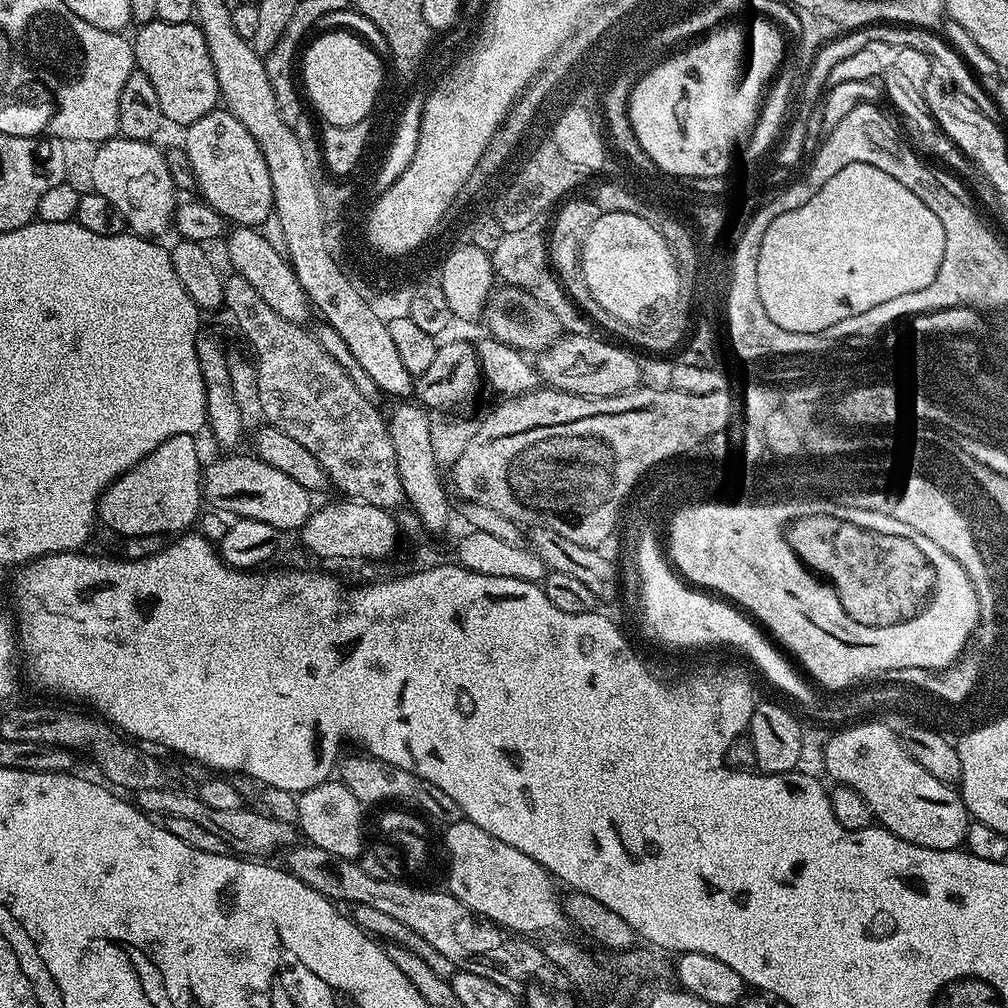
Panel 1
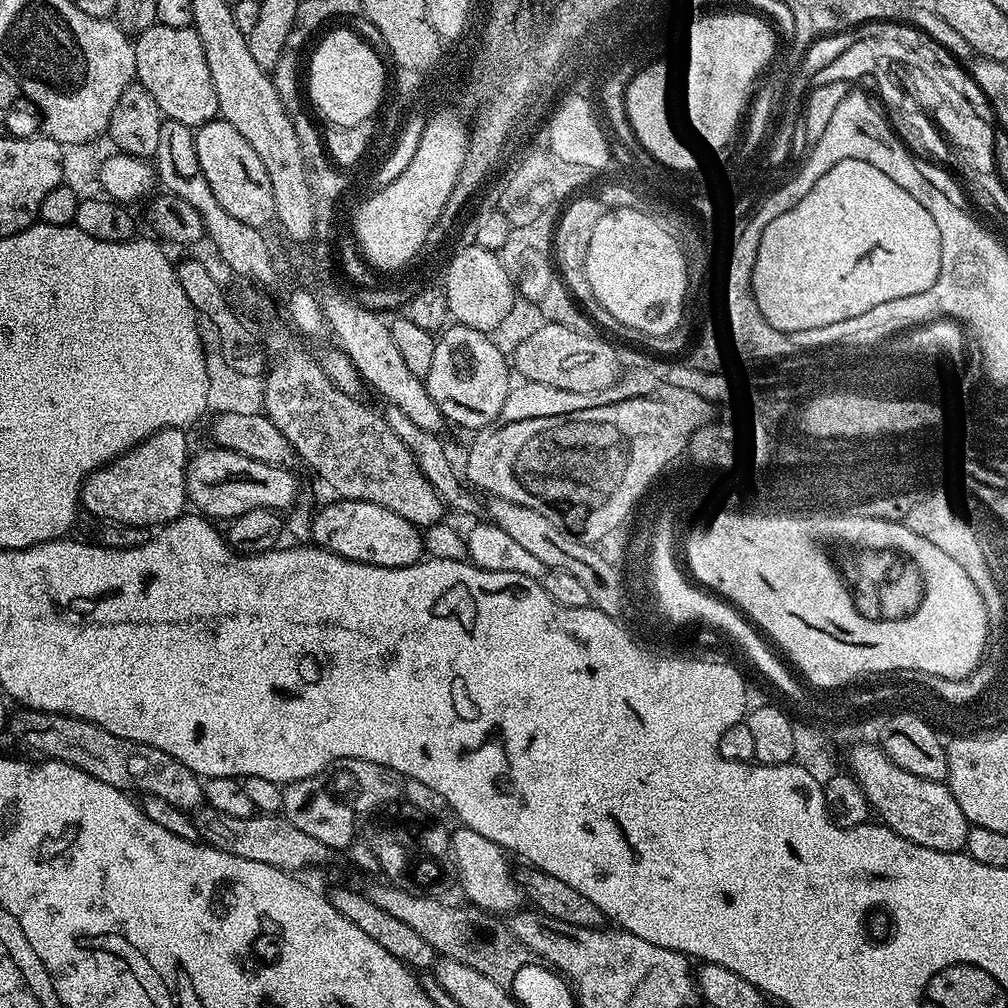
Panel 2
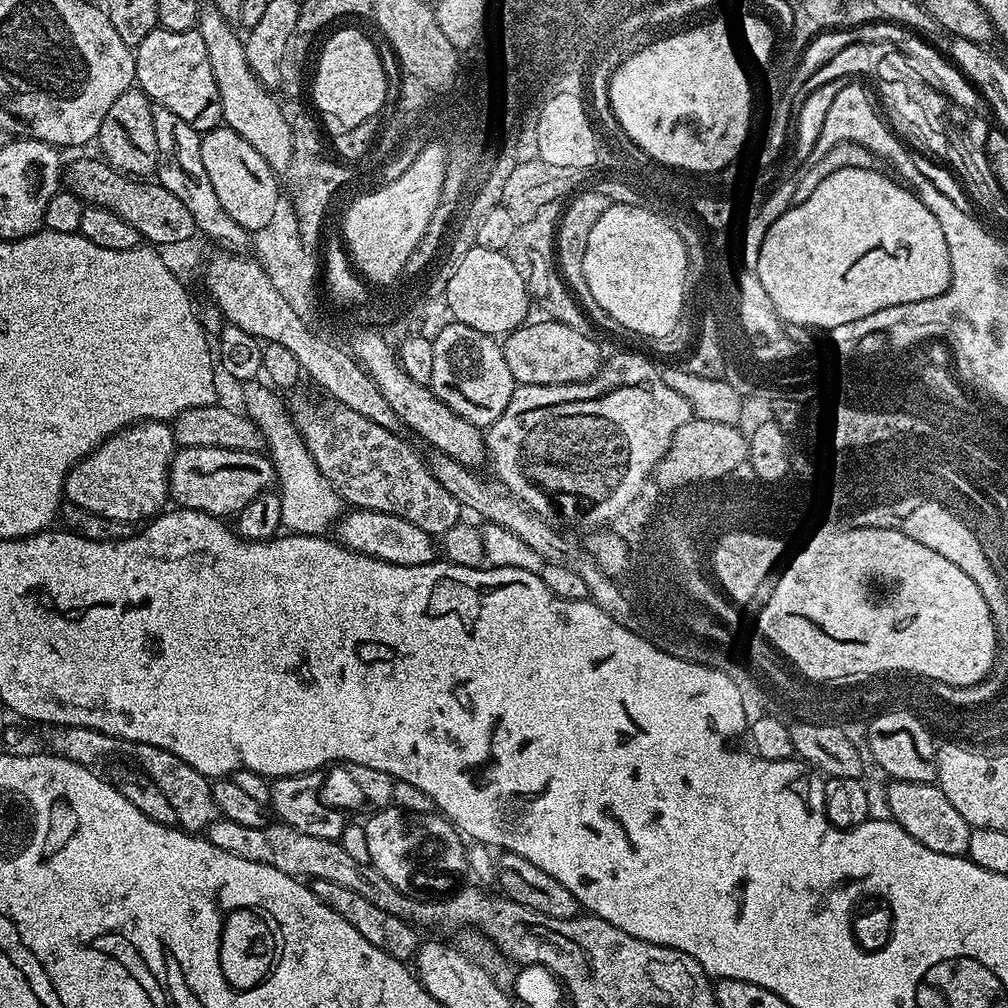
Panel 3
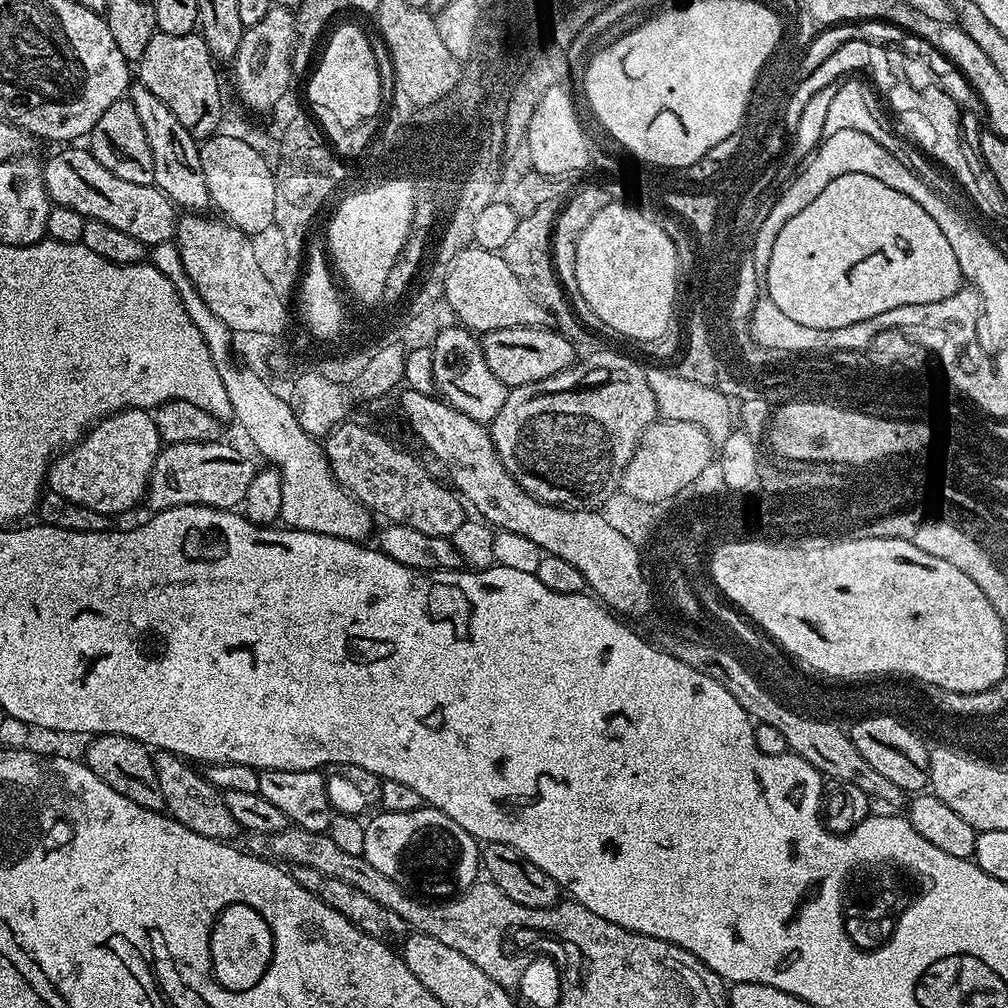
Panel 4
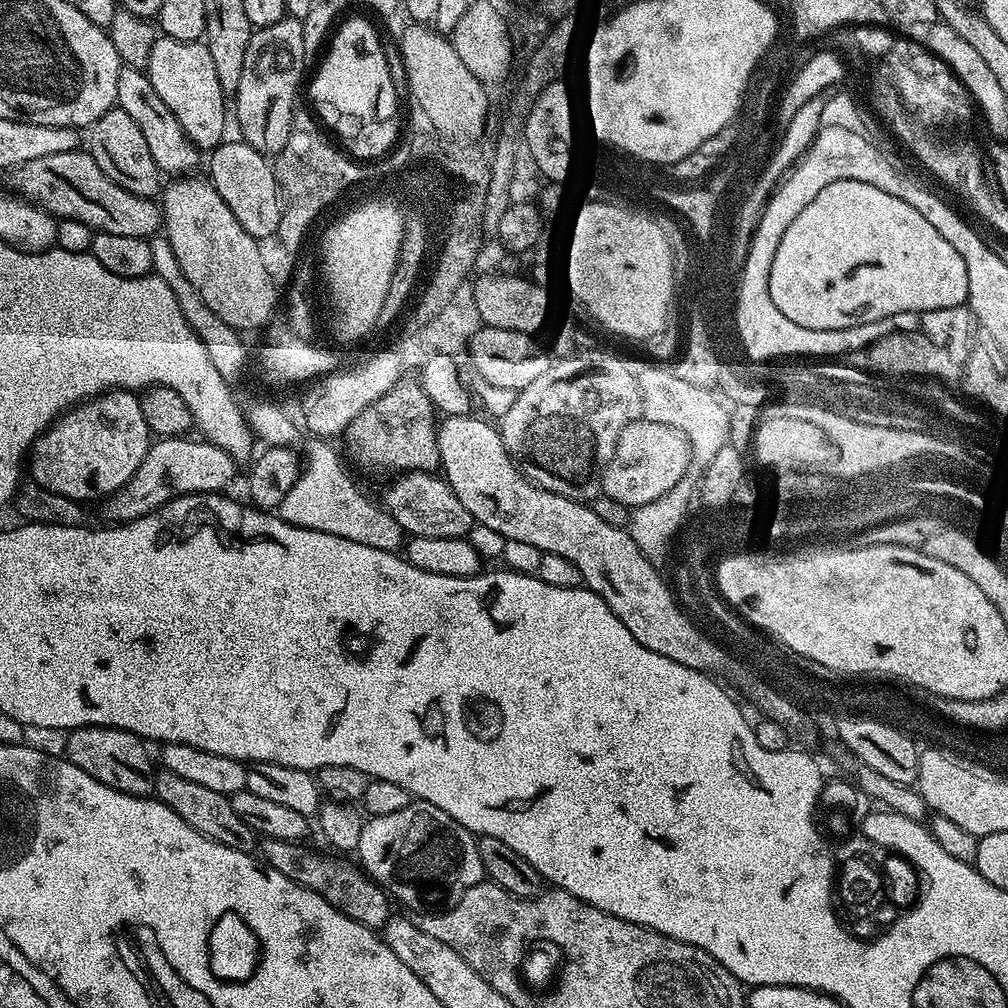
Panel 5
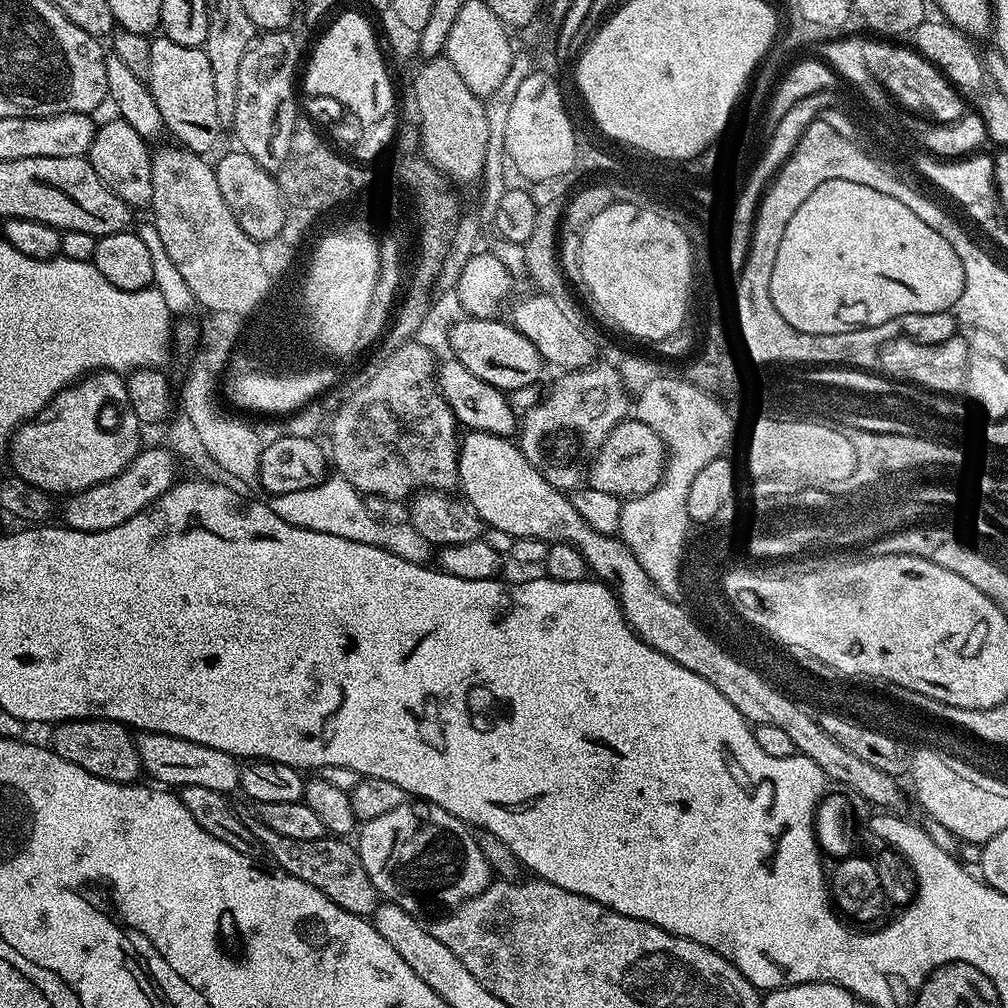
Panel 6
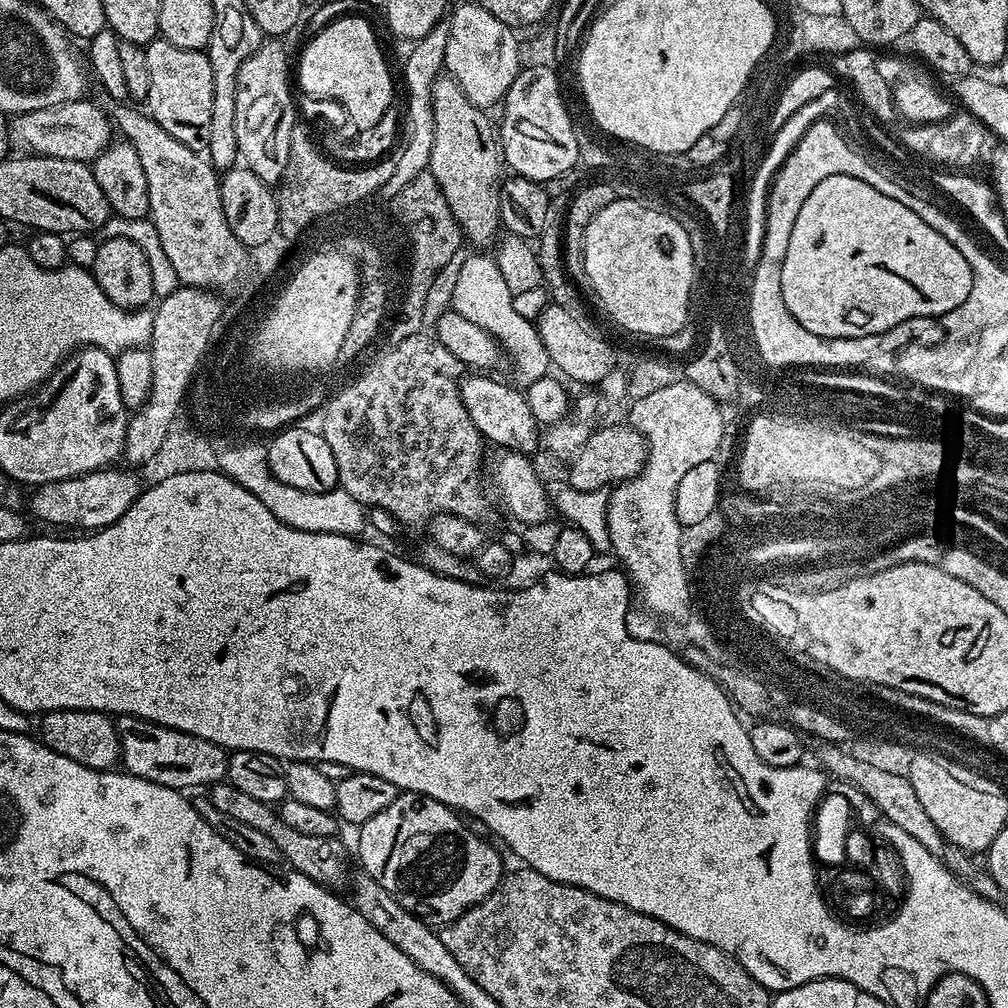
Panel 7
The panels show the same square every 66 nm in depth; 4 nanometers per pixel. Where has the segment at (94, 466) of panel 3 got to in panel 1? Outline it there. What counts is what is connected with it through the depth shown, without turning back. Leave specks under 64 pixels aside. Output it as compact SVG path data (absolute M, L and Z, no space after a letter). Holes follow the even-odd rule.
M178 434L174 438L166 438L162 446L158 446L146 458L142 458L133 468L126 470L114 483L108 485L100 493L98 520L103 526L114 530L118 535L142 536L180 534L196 520L202 505L202 463L200 452L196 449L197 437L193 434Z

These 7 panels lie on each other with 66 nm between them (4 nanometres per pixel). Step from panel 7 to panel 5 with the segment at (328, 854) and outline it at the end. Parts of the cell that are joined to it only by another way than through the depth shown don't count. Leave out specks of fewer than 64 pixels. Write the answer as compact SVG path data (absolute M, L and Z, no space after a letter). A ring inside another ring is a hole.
M264 840L262 852L264 848L264 856L268 859L267 867L278 870L278 874L286 874L286 878L290 878L294 883L306 886L319 896L324 896L326 902L330 902L334 910L346 914L346 918L354 918L354 922L373 930L383 929L384 923L390 918L388 893L372 880L363 868L353 861L352 865L346 860L348 858L331 860L328 856L319 856L318 853L304 847L308 846L290 840Z

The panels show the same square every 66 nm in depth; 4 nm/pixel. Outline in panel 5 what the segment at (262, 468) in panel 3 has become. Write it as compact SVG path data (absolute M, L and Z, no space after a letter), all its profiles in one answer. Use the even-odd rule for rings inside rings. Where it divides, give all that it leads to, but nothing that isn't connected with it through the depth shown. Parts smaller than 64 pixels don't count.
M170 436L149 443L146 458L142 458L142 466L138 466L134 478L130 478L130 482L126 482L126 486L122 486L114 495L107 497L103 501L104 516L108 519L105 521L126 524L130 520L137 520L146 514L155 512L166 502L170 502L179 496L189 496L195 492L223 493L227 489L224 487L236 476L237 461L233 460L230 453L222 450L217 444L209 444L203 438L197 438L197 440L188 439L192 438Z

